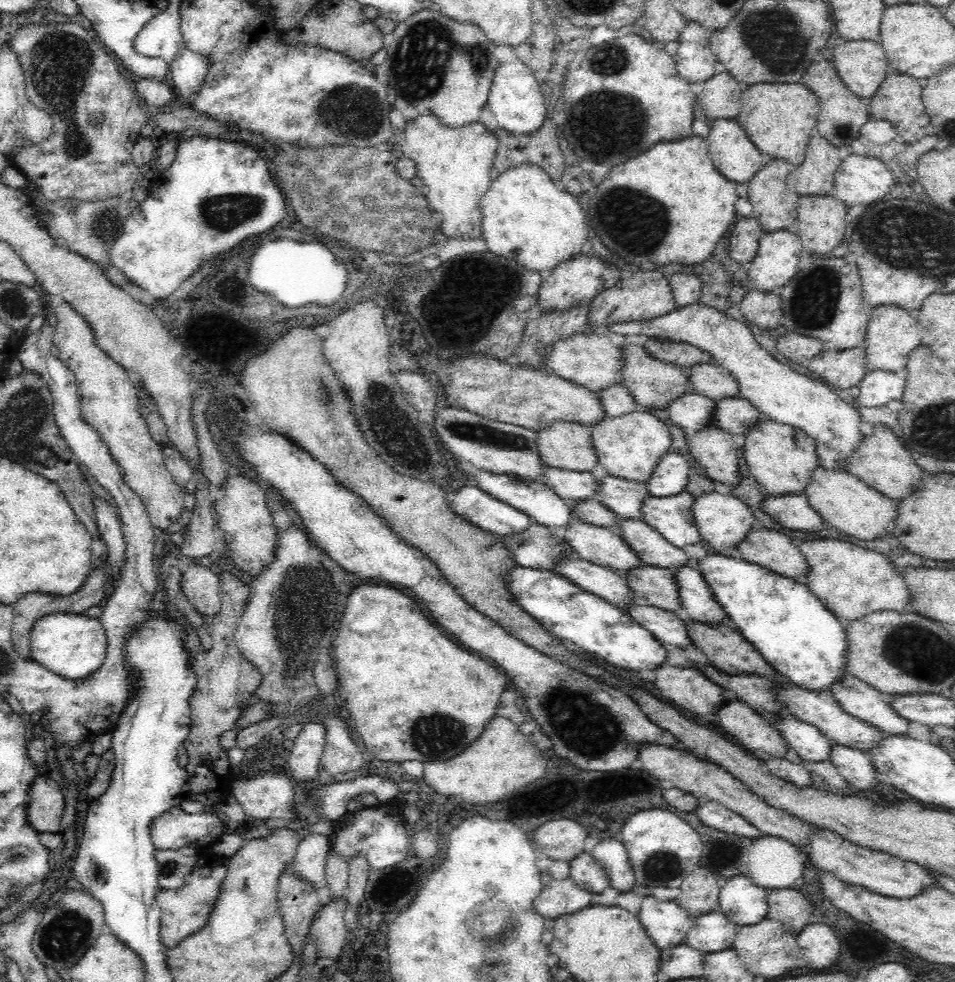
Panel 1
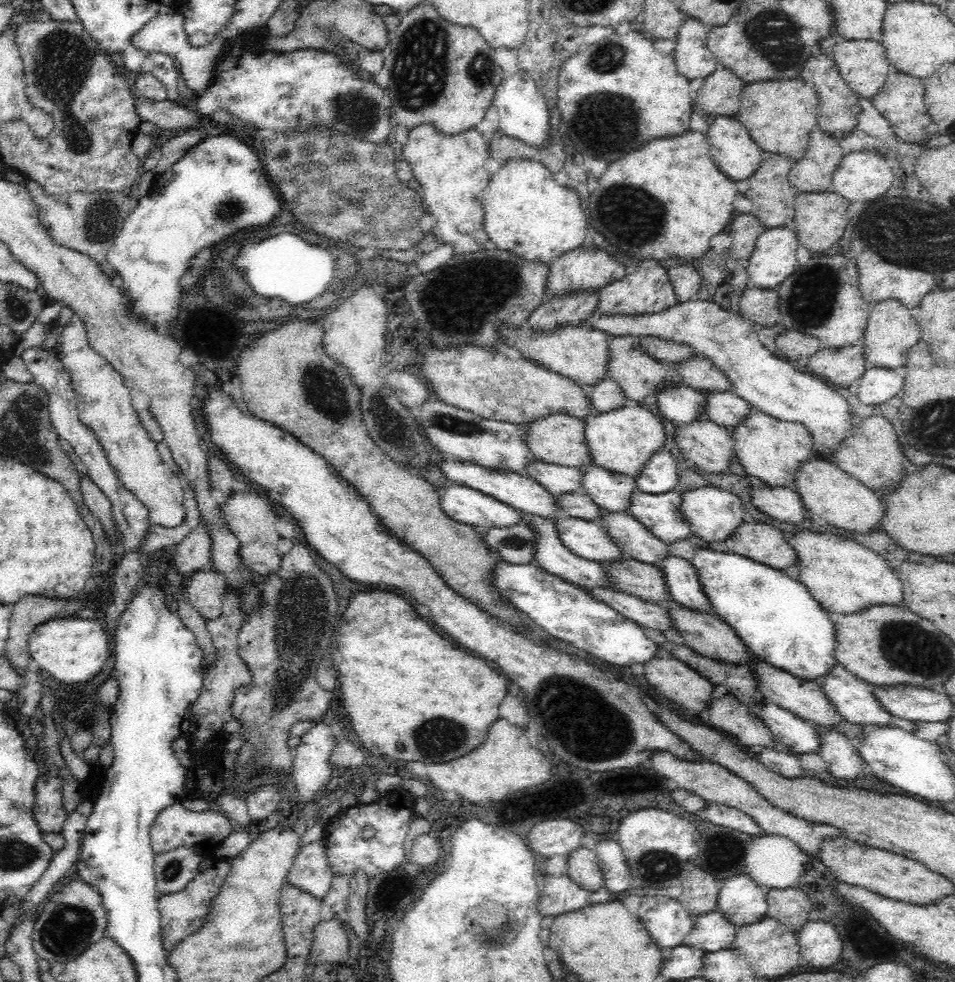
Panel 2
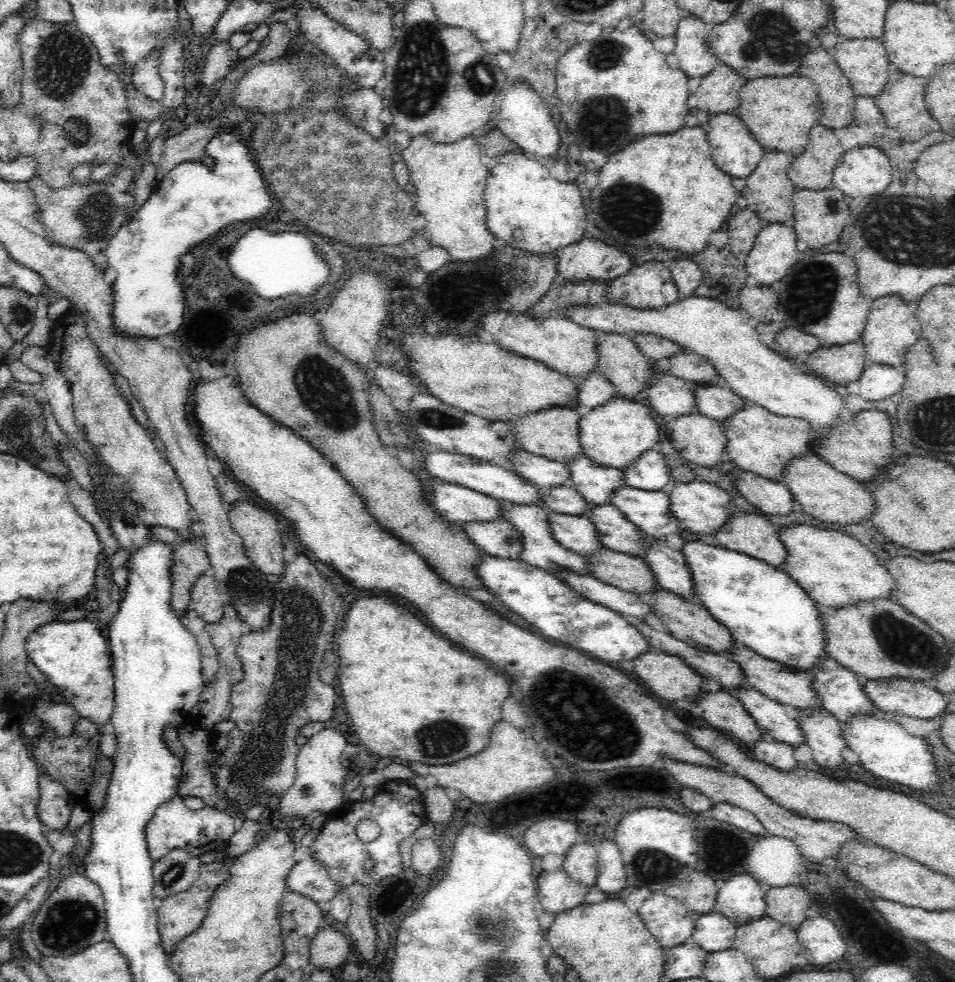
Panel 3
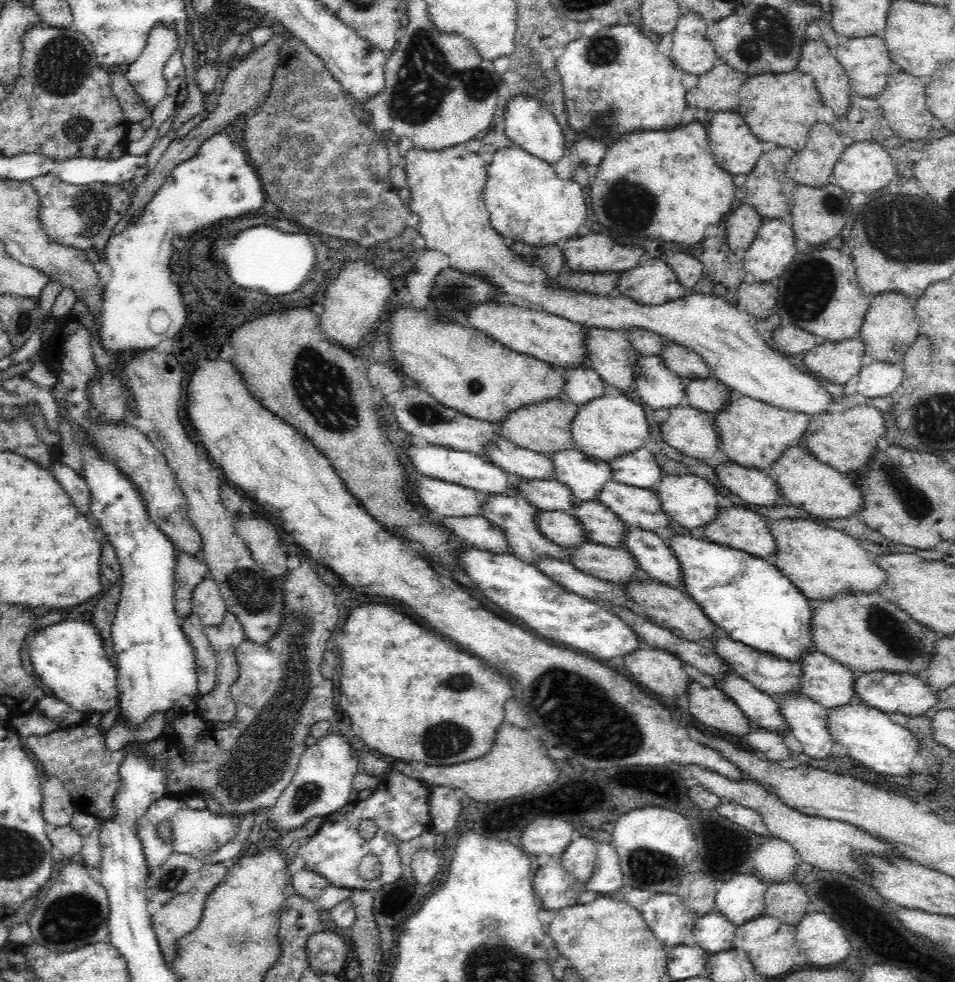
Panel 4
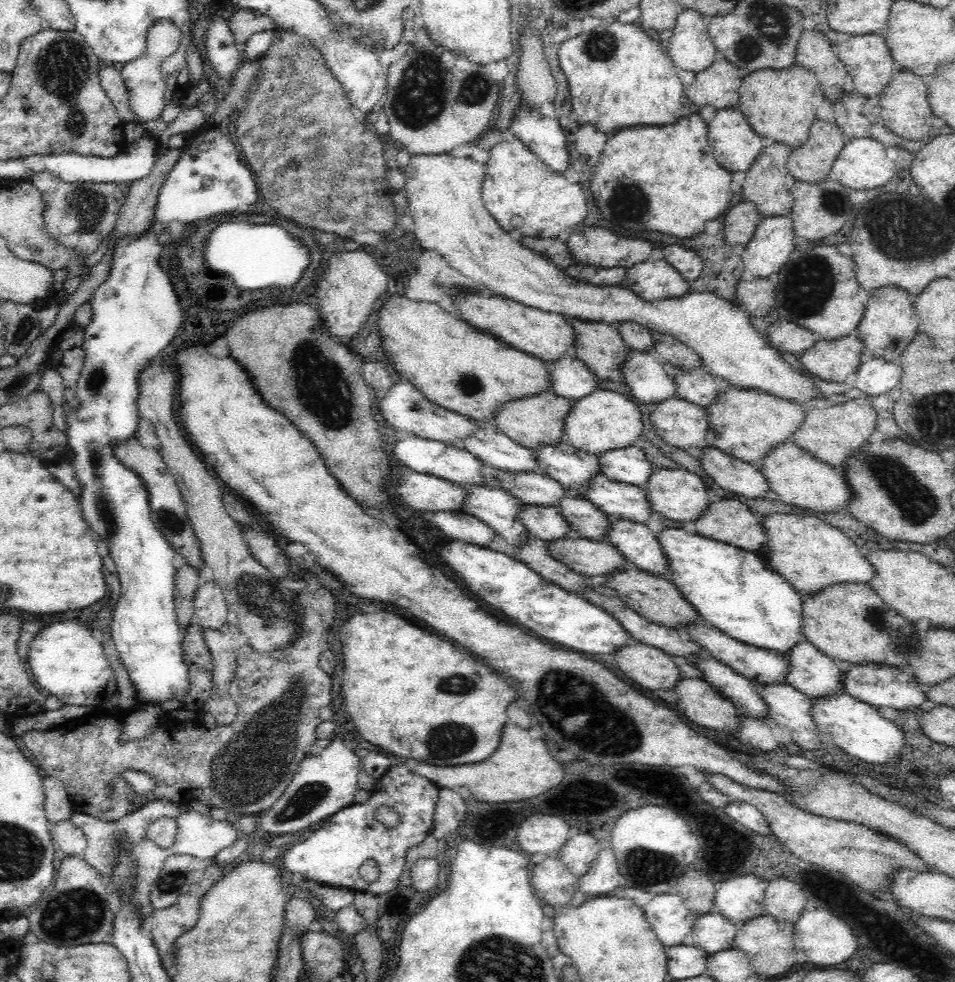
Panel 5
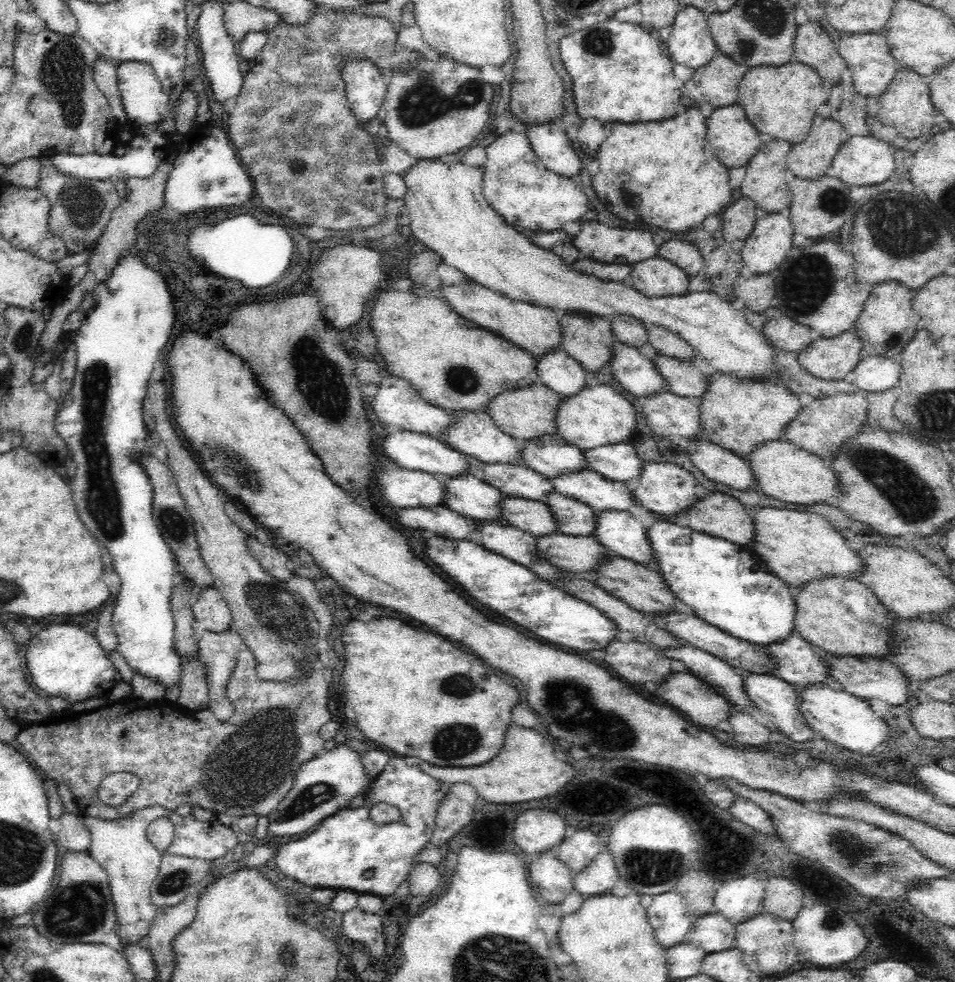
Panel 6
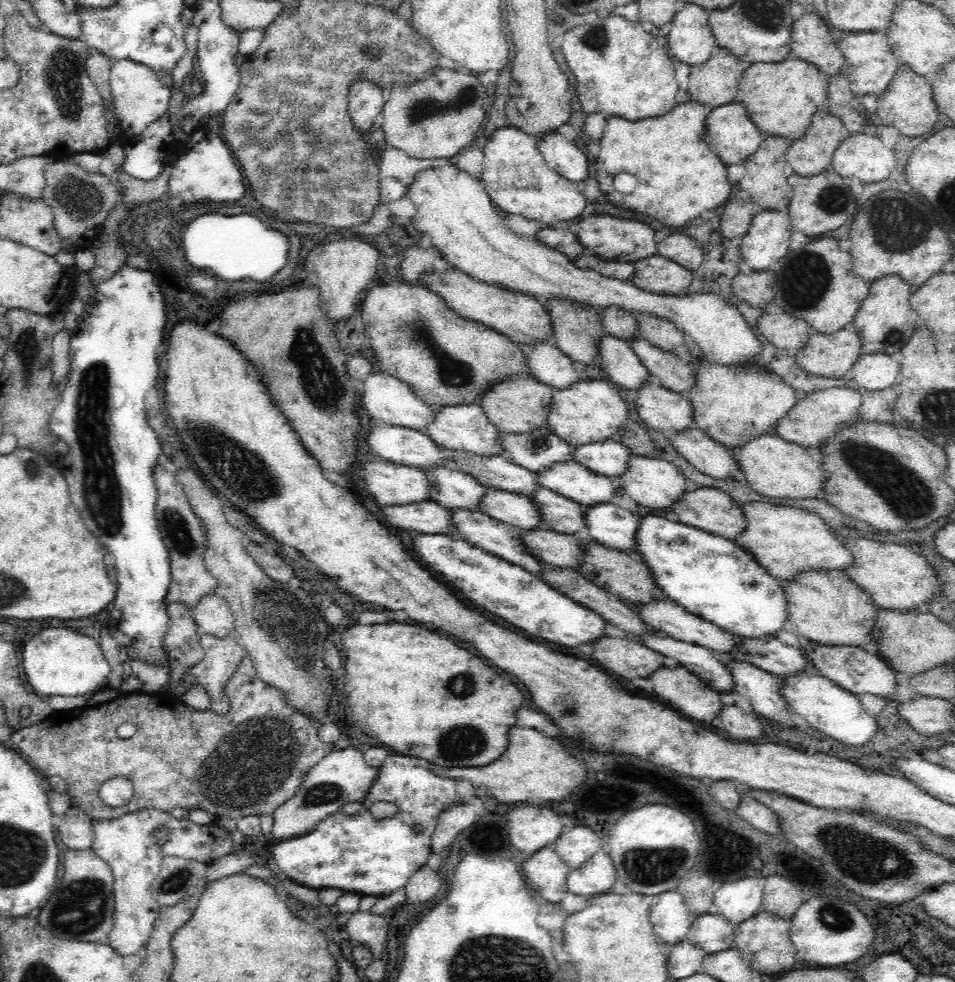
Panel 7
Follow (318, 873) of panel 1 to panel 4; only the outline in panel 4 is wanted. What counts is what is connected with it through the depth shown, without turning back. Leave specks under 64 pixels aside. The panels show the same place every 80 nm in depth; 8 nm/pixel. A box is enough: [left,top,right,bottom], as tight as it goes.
[290,866,350,910]

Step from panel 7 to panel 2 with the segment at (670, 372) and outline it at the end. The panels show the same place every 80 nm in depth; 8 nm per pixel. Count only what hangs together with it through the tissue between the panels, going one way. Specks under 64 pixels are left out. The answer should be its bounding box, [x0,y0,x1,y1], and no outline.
[704,391,754,430]

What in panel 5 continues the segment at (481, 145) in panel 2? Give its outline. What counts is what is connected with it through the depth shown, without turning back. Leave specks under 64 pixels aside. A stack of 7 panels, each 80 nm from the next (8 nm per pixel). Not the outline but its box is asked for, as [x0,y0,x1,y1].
[402,152,824,408]

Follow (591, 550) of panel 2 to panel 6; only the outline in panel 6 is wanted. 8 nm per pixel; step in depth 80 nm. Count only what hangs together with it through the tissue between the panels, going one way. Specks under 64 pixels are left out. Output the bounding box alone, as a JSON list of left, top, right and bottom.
[503,497,559,538]

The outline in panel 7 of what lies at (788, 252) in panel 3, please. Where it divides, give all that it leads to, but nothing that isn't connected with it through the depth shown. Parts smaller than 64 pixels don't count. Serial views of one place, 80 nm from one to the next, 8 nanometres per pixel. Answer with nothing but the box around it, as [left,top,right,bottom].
[739,211,791,272]

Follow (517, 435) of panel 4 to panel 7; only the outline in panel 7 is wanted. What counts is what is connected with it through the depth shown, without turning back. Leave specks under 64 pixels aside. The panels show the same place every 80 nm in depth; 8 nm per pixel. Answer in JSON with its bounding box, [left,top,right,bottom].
[480,374,556,435]

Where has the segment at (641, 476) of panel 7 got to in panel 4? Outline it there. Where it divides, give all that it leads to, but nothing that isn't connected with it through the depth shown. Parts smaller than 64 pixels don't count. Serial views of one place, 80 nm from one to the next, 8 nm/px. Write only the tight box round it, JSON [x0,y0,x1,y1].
[655,474,722,528]

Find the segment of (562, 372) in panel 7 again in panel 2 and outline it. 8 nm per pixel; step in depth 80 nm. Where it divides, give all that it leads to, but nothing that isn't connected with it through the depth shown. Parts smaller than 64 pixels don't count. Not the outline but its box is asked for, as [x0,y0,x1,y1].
[587,378,632,414]

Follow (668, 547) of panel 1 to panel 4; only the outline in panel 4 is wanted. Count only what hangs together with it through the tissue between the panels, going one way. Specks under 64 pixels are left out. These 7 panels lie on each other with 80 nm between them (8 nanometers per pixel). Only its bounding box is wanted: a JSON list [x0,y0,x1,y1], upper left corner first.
[570,500,629,549]

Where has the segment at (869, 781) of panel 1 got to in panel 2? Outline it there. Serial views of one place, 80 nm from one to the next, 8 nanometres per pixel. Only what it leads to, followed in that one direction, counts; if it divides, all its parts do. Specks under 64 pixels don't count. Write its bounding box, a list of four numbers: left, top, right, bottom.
[818,729,864,781]

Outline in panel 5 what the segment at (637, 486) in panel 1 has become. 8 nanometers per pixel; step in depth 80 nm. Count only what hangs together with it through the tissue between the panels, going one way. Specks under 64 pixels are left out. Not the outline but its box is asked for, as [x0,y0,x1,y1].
[537,438,602,498]

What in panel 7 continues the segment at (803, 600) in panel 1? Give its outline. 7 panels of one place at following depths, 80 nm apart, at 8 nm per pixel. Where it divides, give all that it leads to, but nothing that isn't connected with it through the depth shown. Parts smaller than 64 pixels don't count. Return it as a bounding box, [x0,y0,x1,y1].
[636,515,788,638]

